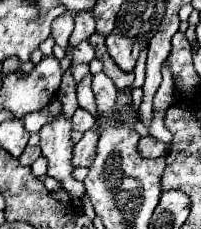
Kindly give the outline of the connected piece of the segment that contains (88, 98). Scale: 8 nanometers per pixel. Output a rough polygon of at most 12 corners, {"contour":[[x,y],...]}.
{"contour":[[91,75],[77,85],[77,99],[83,109],[97,117]]}

